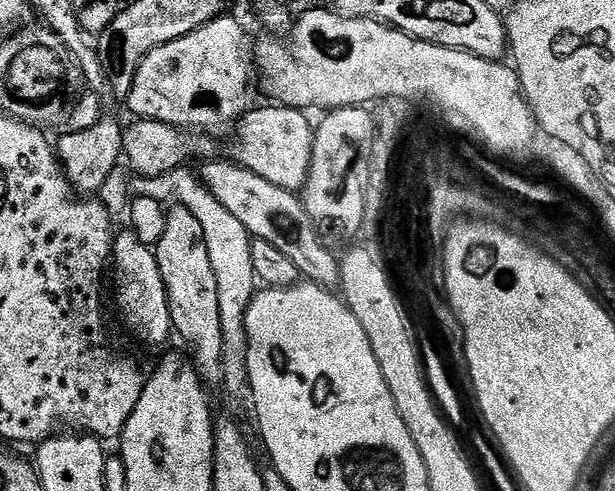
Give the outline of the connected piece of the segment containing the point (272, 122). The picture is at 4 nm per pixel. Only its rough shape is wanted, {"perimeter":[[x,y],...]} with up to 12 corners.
{"perimeter":[[291,106],[248,110],[234,161],[302,191],[313,122]]}

